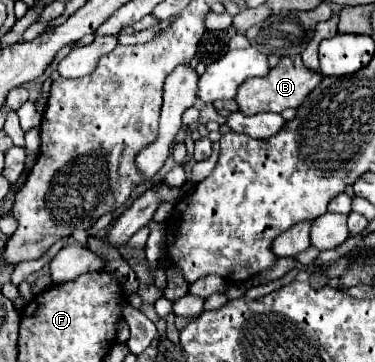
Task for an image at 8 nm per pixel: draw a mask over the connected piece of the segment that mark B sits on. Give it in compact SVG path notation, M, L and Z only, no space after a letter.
M301 56L295 58L281 58L275 68L263 78L249 78L245 84L239 86L237 104L243 114L259 114L259 112L283 112L287 108L297 108L307 94L321 82L321 74L305 68Z

